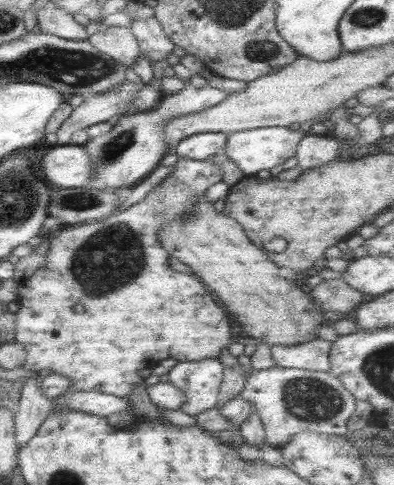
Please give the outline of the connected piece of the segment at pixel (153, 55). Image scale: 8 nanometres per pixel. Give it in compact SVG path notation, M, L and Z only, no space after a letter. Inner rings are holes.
M155 16L147 20L133 20L130 29L137 39L140 52L152 62L165 60L175 48Z

